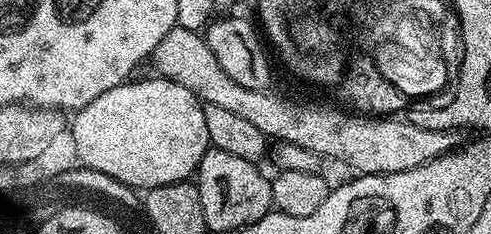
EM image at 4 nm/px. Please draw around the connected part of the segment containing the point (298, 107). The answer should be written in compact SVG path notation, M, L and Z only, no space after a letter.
M180 27L171 29L151 52L149 65L159 72L156 74L162 80L172 81L193 91L193 95L204 105L225 107L225 111L241 115L241 119L253 123L253 127L257 127L257 131L264 133L267 138L305 147L305 150L323 159L332 157L335 161L344 161L349 168L359 169L355 171L363 175L413 171L413 167L421 167L450 153L460 144L460 134L449 129L429 131L417 127L412 121L398 121L390 115L360 115L343 107L334 109L331 105L314 105L311 101L286 101L272 91L241 87L241 83L233 83L233 79L225 75L206 36L199 31Z

